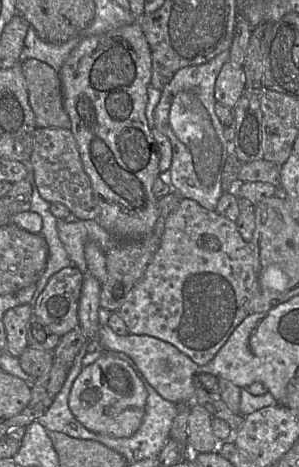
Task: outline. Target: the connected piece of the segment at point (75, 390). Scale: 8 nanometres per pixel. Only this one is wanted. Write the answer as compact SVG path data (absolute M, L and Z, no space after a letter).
M102 355L92 364L83 366L72 384L68 405L74 417L88 430L117 438L130 437L140 427L145 413L147 391L133 369L124 360Z

